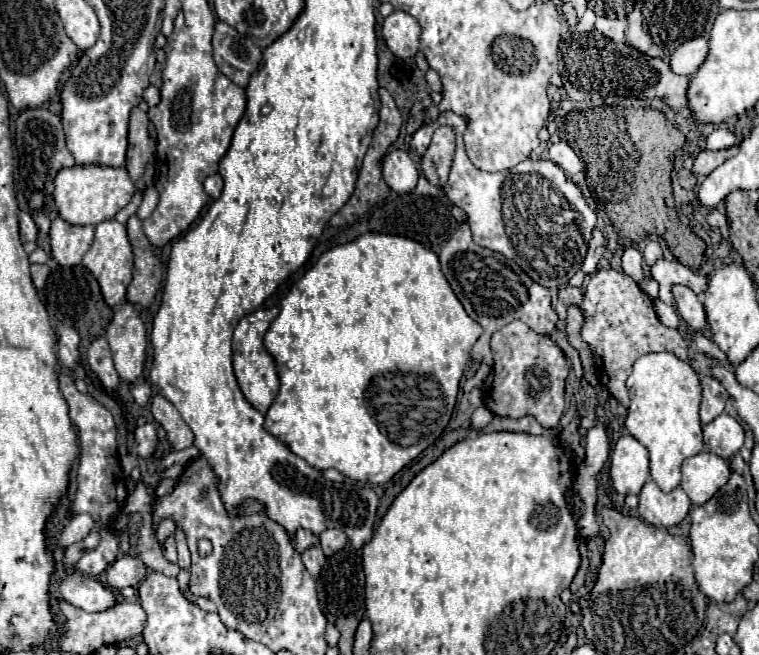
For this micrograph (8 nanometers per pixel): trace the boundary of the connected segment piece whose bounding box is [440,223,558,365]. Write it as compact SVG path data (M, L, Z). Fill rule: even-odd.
M462 223L448 239L448 243L442 247L440 265L456 297L464 305L466 313L484 327L484 333L480 335L480 339L472 349L472 359L492 365L492 353L488 345L490 337L492 333L496 333L500 327L508 325L514 319L524 321L530 329L534 329L540 335L552 333L552 321L556 329L558 315L550 307L550 291L546 287L540 287L540 283L534 285L534 281L524 271L520 271L516 261L476 245L472 241L470 227L466 223Z

